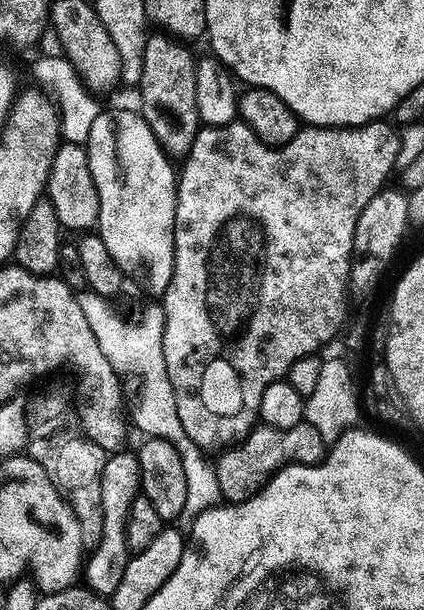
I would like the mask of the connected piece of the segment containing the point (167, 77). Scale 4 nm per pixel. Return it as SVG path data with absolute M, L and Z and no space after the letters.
M153 31L145 38L141 92L141 117L174 158L184 158L195 139L202 119L197 113L198 58L188 49L184 40L165 31Z

